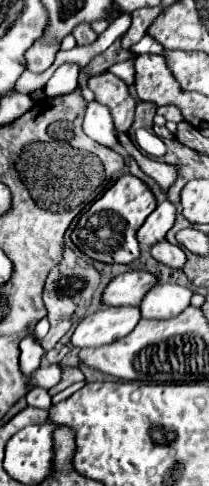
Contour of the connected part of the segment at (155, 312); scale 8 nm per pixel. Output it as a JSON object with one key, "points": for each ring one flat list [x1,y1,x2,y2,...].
{"points":[[156,284,154,288,150,288,150,292,146,292,142,304,140,304,140,312,142,318,174,318,176,314,180,314,184,308,188,308,192,298,192,292,184,286,178,284]]}

